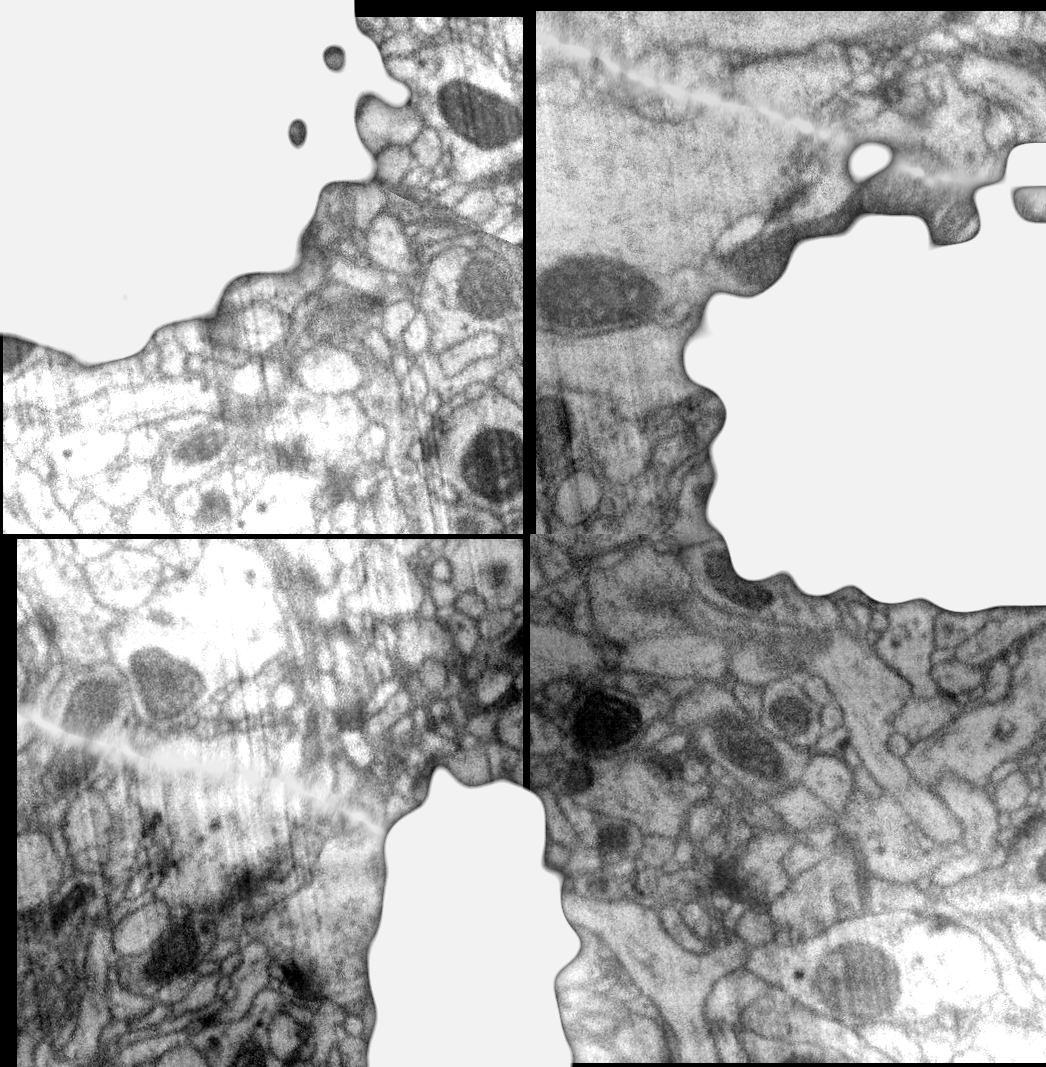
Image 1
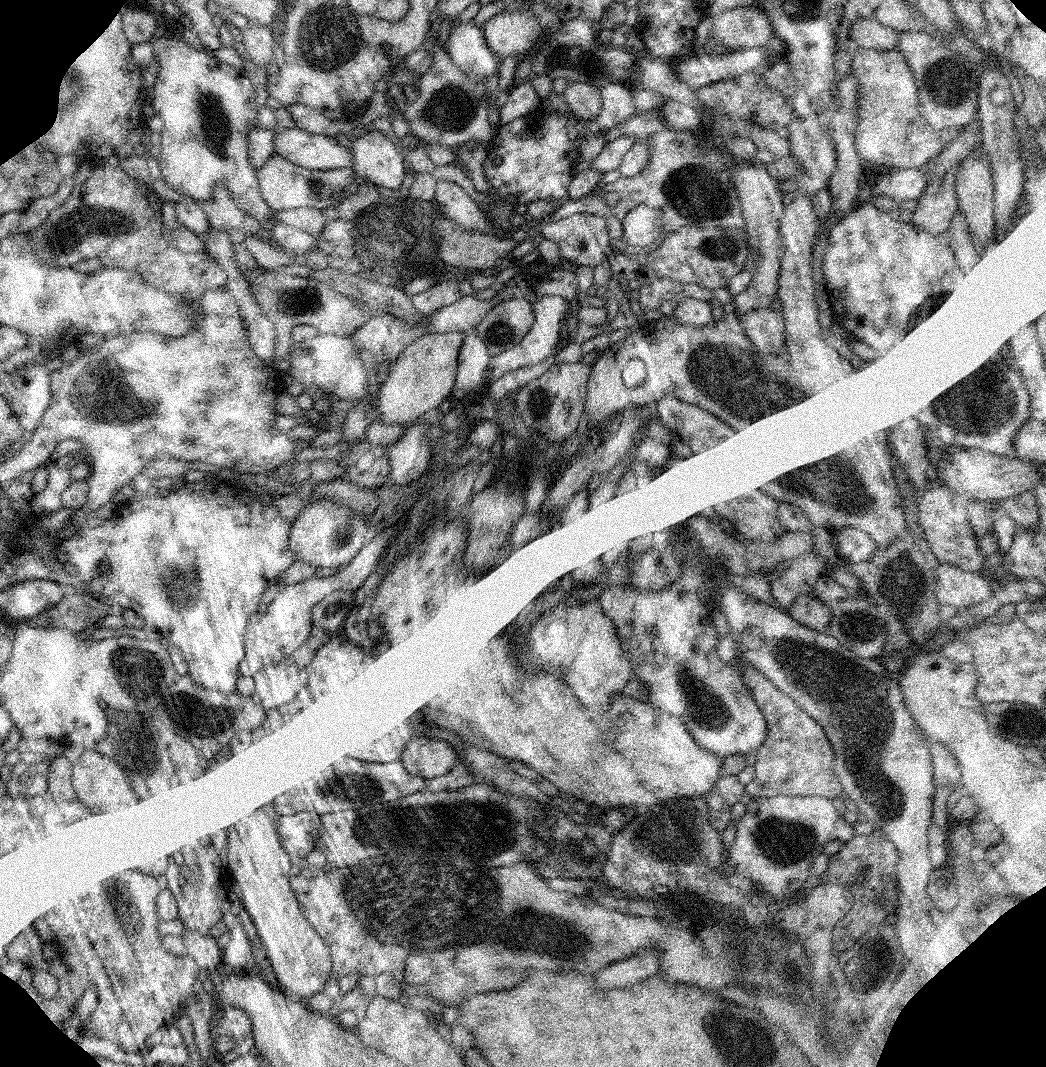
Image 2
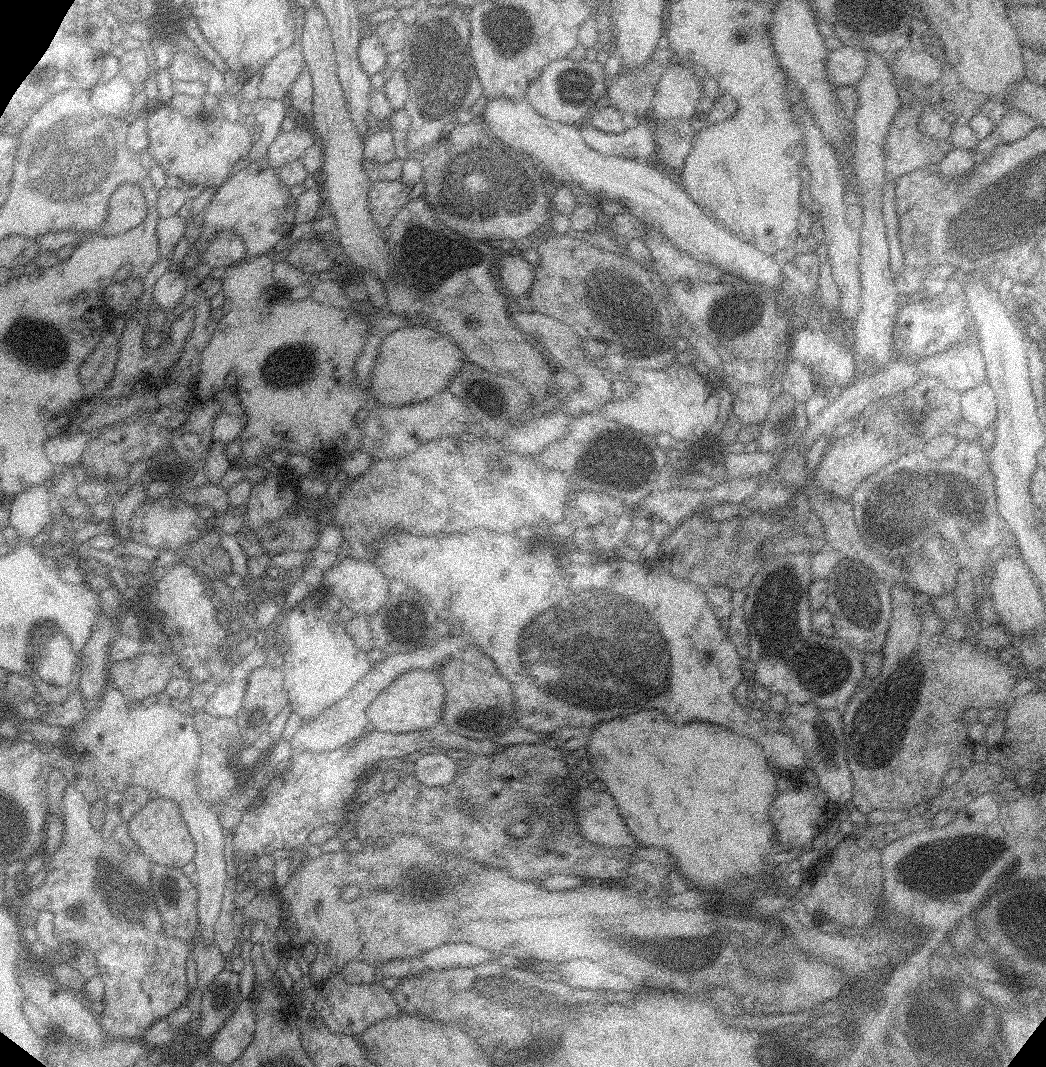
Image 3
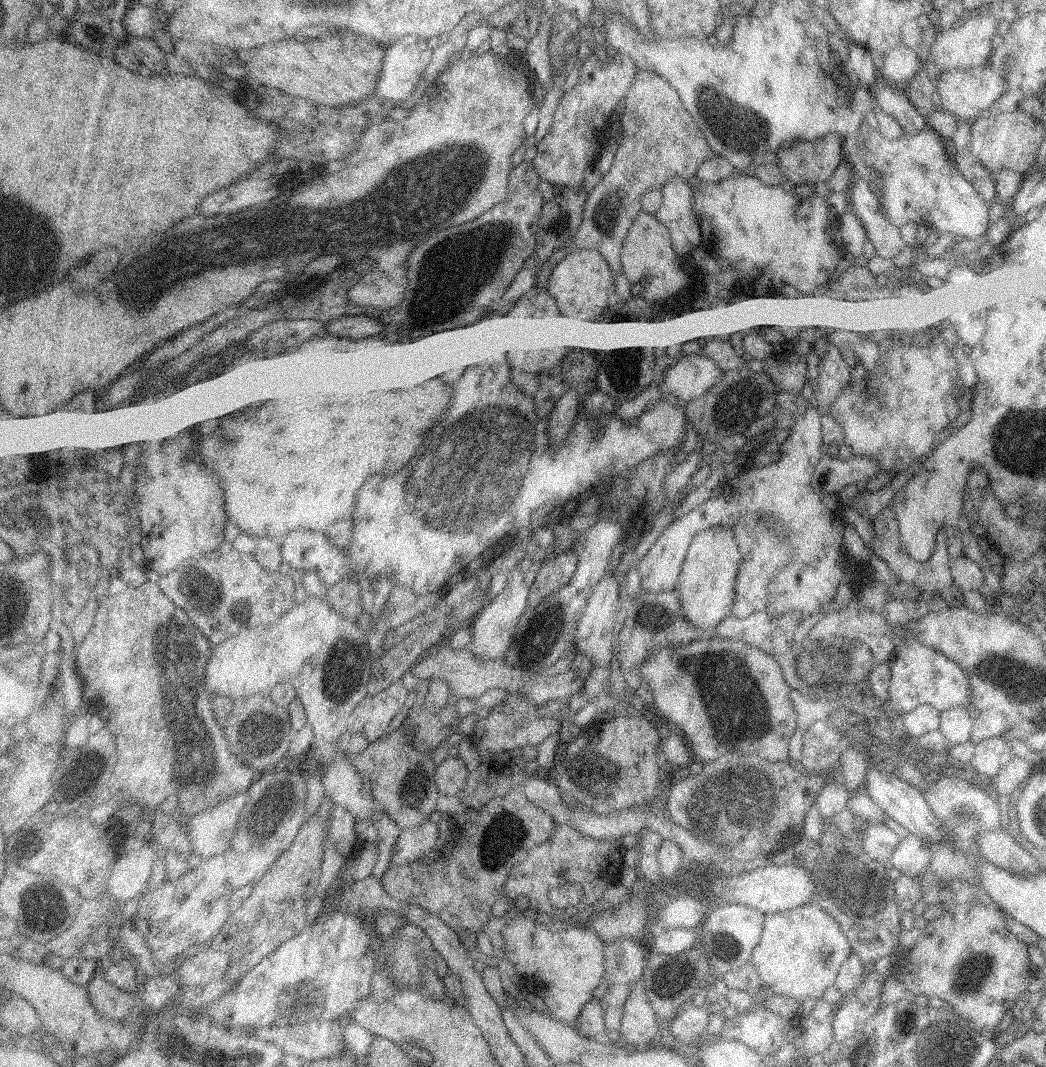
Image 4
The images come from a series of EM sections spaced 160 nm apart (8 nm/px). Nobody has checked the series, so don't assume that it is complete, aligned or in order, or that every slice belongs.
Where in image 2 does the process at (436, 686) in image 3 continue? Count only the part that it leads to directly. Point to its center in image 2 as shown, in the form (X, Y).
(342, 677)

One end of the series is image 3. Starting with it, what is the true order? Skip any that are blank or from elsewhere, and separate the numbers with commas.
3, 4, 1, 2

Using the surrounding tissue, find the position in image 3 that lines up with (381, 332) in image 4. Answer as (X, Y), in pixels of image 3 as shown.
(602, 793)

